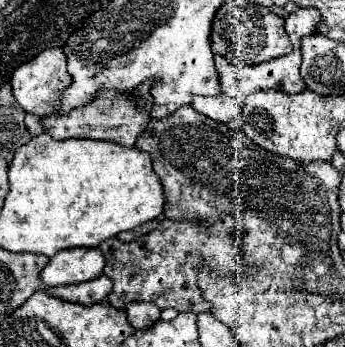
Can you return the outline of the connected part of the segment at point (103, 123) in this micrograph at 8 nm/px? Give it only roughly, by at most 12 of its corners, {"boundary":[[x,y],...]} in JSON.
{"boundary":[[99,92],[41,122],[55,140],[93,138],[125,148],[147,128],[131,96]]}

